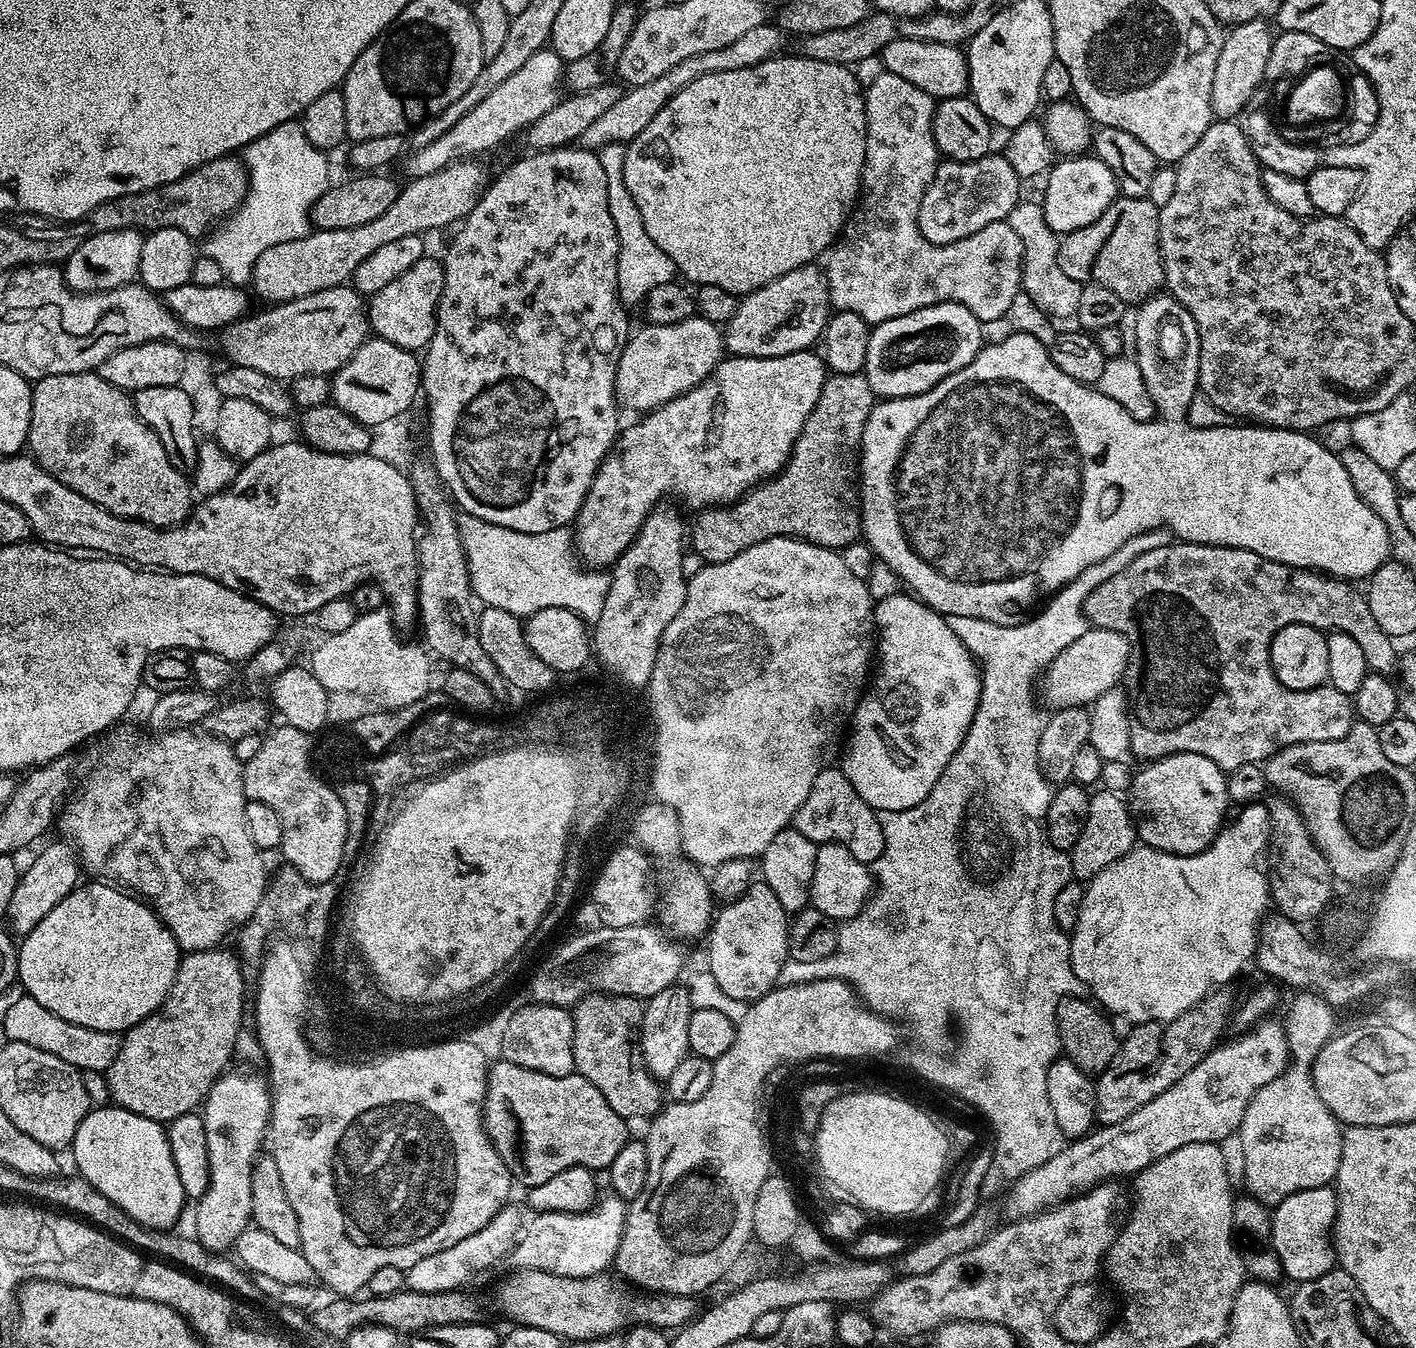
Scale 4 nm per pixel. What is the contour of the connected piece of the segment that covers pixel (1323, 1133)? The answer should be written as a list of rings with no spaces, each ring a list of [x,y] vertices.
[[[1300,990],[1295,993],[1292,1005],[1288,1008],[1288,1017],[1283,1017],[1284,1032],[1288,1035],[1288,1046],[1294,1059],[1274,1082],[1266,1082],[1258,1094],[1246,1106],[1246,1114],[1240,1123],[1238,1139],[1244,1151],[1244,1184],[1247,1195],[1253,1196],[1263,1204],[1275,1206],[1281,1204],[1287,1196],[1311,1188],[1323,1188],[1331,1185],[1336,1178],[1338,1162],[1342,1158],[1342,1125],[1333,1112],[1318,1098],[1312,1081],[1312,1062],[1322,1050],[1327,1040],[1331,1040],[1336,1028],[1337,1009],[1319,994],[1311,990]]]

